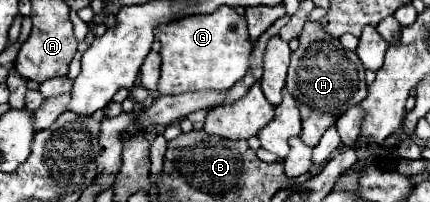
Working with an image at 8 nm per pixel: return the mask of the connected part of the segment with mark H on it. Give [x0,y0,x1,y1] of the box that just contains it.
[287,21,365,147]

